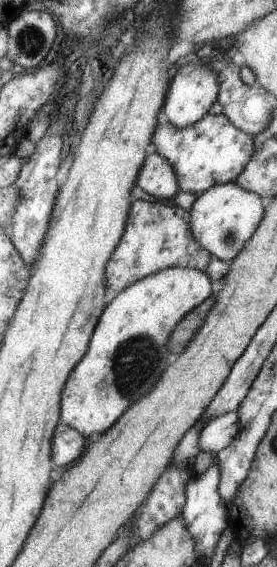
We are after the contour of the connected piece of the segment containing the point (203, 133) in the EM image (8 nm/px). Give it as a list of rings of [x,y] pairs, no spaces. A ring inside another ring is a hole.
[[[207,113],[199,121],[181,129],[161,118],[157,124],[157,133],[153,133],[152,143],[156,152],[175,167],[175,172],[179,175],[180,191],[197,197],[213,186],[237,181],[256,149],[253,135],[239,129],[223,113]]]

